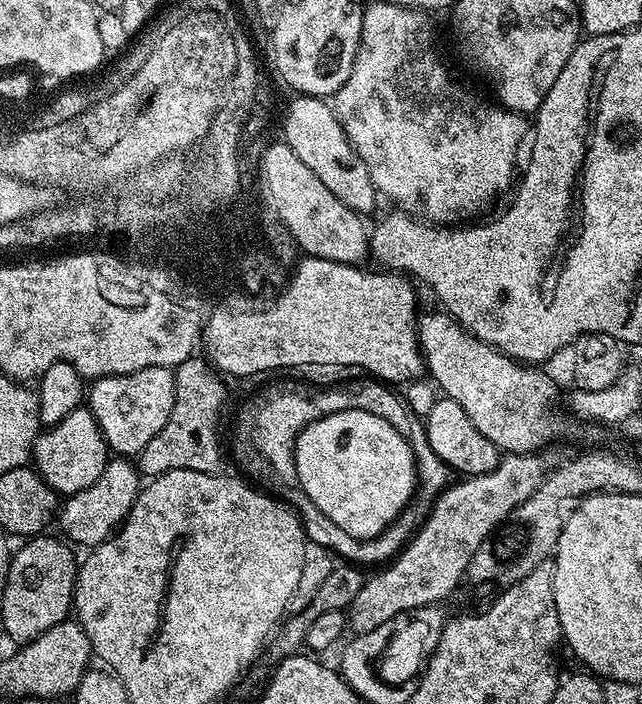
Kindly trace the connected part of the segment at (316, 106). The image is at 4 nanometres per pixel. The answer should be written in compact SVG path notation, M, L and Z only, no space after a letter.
M300 94L292 99L296 100L289 102L288 113L284 116L283 143L288 144L290 150L294 150L294 154L298 154L298 158L302 158L302 162L306 162L306 166L310 166L310 170L314 170L314 174L318 174L319 180L326 185L326 190L330 190L330 194L334 194L334 198L338 198L338 202L342 202L350 210L361 214L374 211L376 200L378 201L376 187L366 170L366 164L358 158L352 143L346 138L336 117L335 107L327 99L318 96Z

